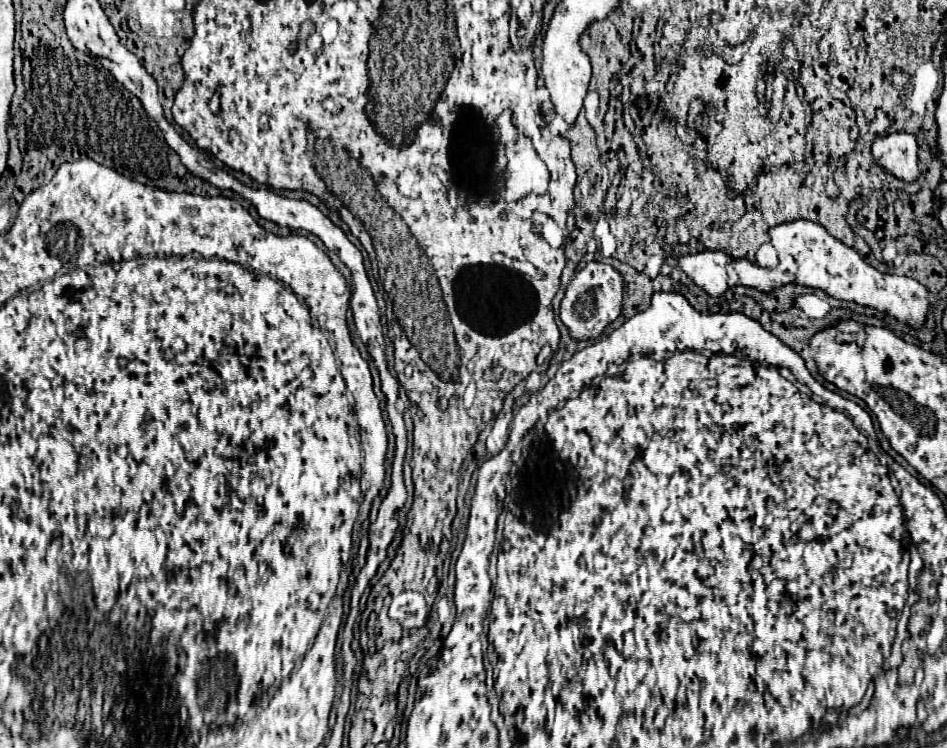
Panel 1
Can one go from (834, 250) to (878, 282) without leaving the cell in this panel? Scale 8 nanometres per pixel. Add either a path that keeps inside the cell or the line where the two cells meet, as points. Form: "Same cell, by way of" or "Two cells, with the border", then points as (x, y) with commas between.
Same cell, by way of (874, 273)

